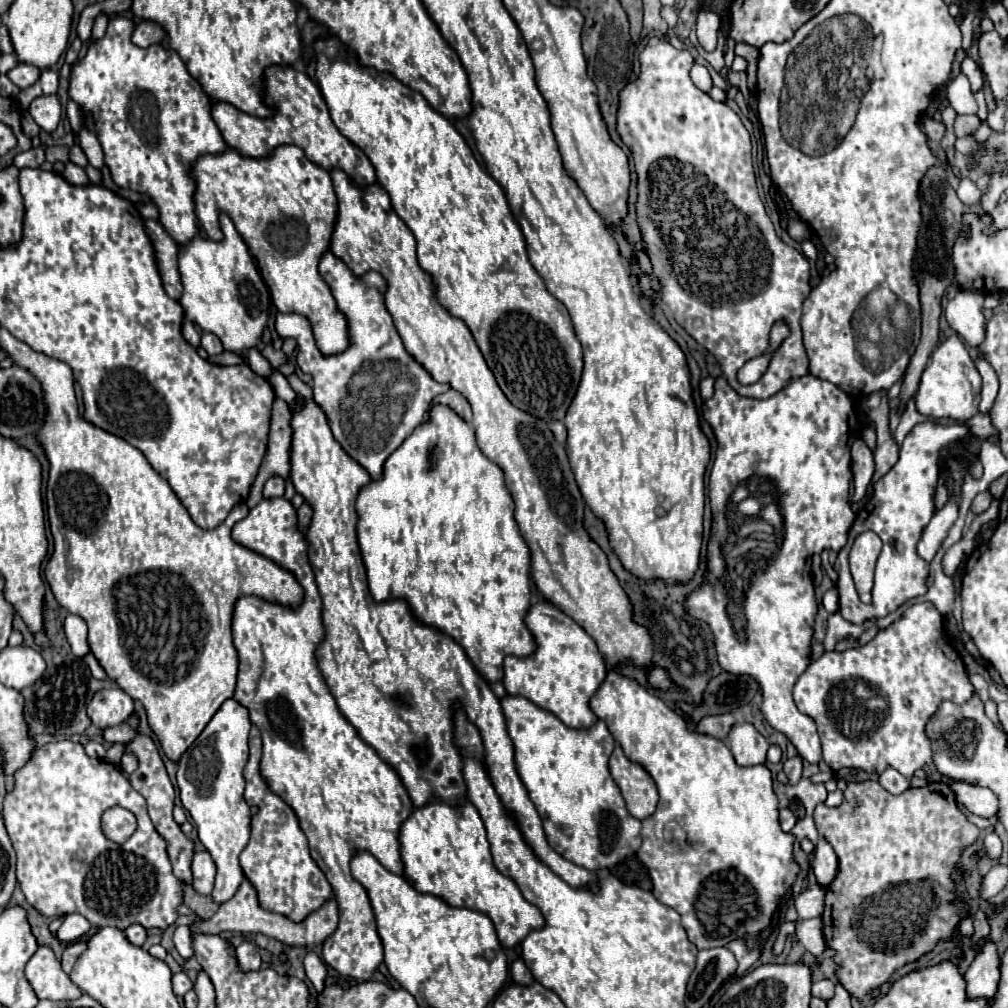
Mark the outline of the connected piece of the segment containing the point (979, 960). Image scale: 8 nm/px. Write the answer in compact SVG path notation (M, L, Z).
M987 940L965 972L967 994L971 998L983 996L991 1004L991 998L995 996L999 984L999 966L1001 966L1001 956L997 952L997 946L991 940Z

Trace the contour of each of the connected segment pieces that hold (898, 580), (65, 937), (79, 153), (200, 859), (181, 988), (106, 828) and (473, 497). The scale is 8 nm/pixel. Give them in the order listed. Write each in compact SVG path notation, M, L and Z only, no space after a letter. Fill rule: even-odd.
M923 422L921 426L915 426L907 434L907 438L901 446L899 462L881 480L877 480L873 484L873 496L863 506L863 510L857 514L857 518L849 530L847 544L839 552L835 566L833 566L837 572L835 588L839 592L839 612L845 620L849 620L853 624L863 624L865 620L883 618L889 612L897 610L903 602L907 602L915 596L923 596L927 592L925 578L929 576L929 564L923 562L923 558L919 558L919 554L917 554L919 534L913 528L925 528L935 512L933 498L935 498L937 480L939 480L939 466L937 466L939 450L949 442L964 439L967 434L969 434L967 426L957 422L949 425ZM865 530L873 530L883 540L883 552L879 554L877 568L875 568L875 584L873 584L873 602L871 604L863 604L859 600L855 586L853 586L853 578L849 574L849 562L847 562L853 540Z
M69 914L69 916L65 916L61 928L57 930L57 938L65 944L71 944L71 942L77 942L79 938L83 938L89 930L91 930L91 924L83 916Z
M73 144L71 146L71 150L69 150L69 160L73 162L73 164L77 164L77 166L87 166L87 156L85 156L85 152L81 150L81 146L79 144Z
M203 850L193 854L191 862L191 872L193 872L193 890L201 896L209 896L213 890L213 878L215 878L215 862L213 858Z
M177 972L173 974L173 992L177 996L183 996L185 992L189 992L193 988L193 982L189 980L189 976L185 972Z
M116 806L103 814L101 826L103 826L103 834L109 840L122 844L136 830L136 818L130 811Z
M433 406L429 410L429 420L423 422L419 428L413 430L413 434L387 458L383 476L379 480L371 480L357 498L357 512L359 512L359 524L357 524L357 536L359 536L359 546L361 546L361 556L367 568L367 580L369 580L369 590L375 602L387 602L387 600L405 600L411 614L415 616L417 622L441 630L443 634L451 636L467 654L475 670L487 680L487 682L501 682L503 680L503 658L513 655L526 657L527 654L535 652L535 640L531 638L531 632L525 626L525 614L529 610L529 598L531 598L531 588L529 588L529 548L519 532L519 526L513 516L515 502L511 498L511 492L505 486L505 476L503 470L491 462L477 446L475 430L469 426L457 412L453 412L447 406Z

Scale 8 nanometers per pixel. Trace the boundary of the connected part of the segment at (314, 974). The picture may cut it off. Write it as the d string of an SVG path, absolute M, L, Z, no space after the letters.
M309 952L309 954L305 956L305 962L303 962L303 964L305 964L305 974L307 974L307 978L313 982L315 990L321 992L321 990L323 990L323 980L325 980L325 976L327 976L325 964L317 958L315 952Z

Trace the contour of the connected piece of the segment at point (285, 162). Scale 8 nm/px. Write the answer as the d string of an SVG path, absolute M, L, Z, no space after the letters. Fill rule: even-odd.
M279 146L269 158L247 158L237 150L227 148L223 154L205 154L197 160L191 176L197 182L195 190L195 214L201 222L201 228L211 240L223 240L223 232L219 226L219 214L225 212L235 222L239 234L247 246L251 246L251 254L259 264L259 270L269 286L273 304L279 312L285 314L301 314L311 322L313 338L323 356L335 356L349 348L349 330L347 318L337 308L337 302L319 274L319 260L329 250L331 234L337 220L337 196L331 186L331 176L323 168L315 166L307 160L301 148L297 146Z

